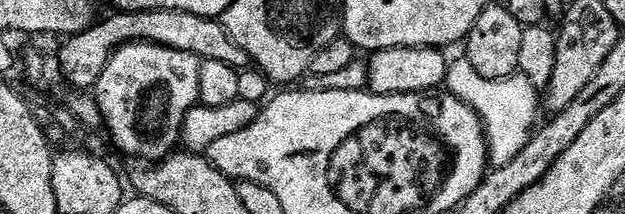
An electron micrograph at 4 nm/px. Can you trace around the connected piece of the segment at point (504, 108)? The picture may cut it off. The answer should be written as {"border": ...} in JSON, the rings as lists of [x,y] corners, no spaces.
{"border":[[[465,58],[451,59],[446,65],[445,91],[450,95],[460,98],[472,111],[482,119],[482,126],[486,134],[488,145],[488,164],[490,168],[508,166],[520,150],[530,141],[535,131],[534,119],[540,112],[539,89],[528,82],[528,78],[515,74],[503,80],[484,78],[472,70],[472,66]]]}

